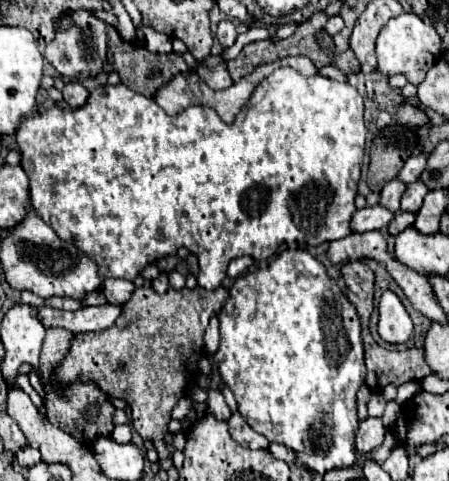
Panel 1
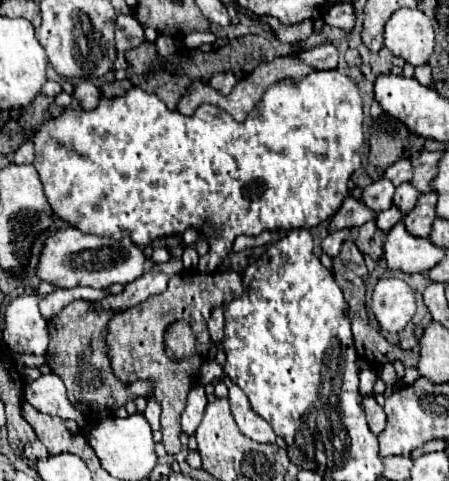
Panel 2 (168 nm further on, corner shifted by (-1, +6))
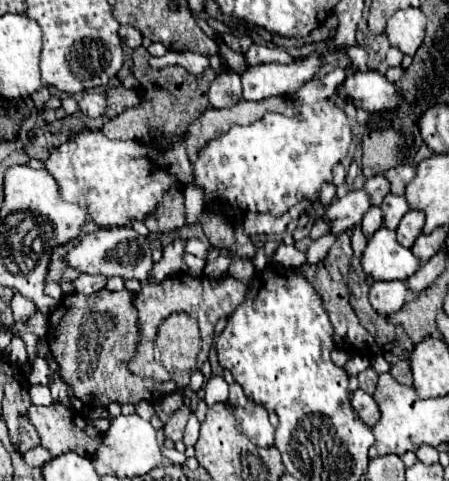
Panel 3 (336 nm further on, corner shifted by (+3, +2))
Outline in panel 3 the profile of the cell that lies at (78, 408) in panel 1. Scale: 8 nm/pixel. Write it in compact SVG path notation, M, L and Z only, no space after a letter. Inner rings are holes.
M100 290L90 296L66 294L58 302L56 310L50 314L48 346L60 364L62 378L78 400L90 400L90 404L100 408L106 408L110 400L118 404L136 404L142 400L158 404L164 396L174 392L174 382L164 385L150 378L138 378L126 368L138 342L136 314L128 290Z

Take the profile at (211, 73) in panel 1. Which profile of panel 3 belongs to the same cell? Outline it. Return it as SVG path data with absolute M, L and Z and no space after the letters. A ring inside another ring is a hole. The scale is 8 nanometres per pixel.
M222 72L210 86L210 106L212 108L228 108L242 100L240 76L236 72Z

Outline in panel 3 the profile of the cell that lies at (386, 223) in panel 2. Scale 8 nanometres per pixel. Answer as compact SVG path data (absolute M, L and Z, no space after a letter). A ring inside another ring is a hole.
M372 206L372 208L366 212L364 220L362 220L362 232L364 232L364 236L366 236L366 238L372 238L374 232L376 232L378 228L382 228L382 224L384 224L382 210L380 210L378 206Z

